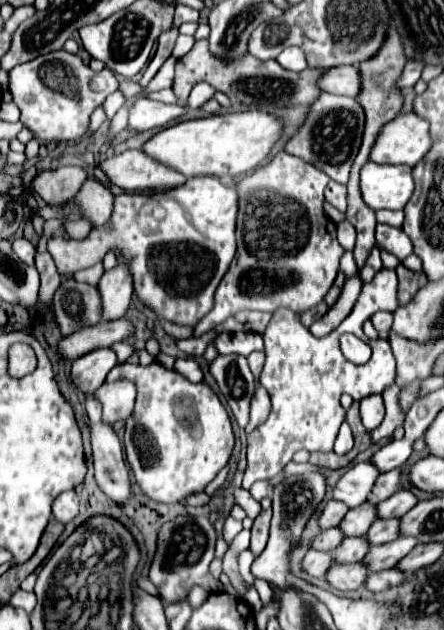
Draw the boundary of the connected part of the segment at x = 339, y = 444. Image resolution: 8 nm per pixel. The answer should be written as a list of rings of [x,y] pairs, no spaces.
[[[342,422],[336,444],[334,444],[334,452],[336,454],[346,454],[352,448],[352,442],[354,442],[352,440],[352,430],[350,430],[350,426],[346,426],[346,422]]]

